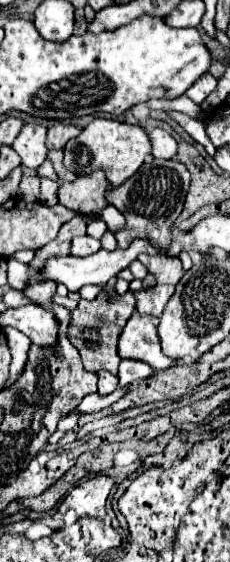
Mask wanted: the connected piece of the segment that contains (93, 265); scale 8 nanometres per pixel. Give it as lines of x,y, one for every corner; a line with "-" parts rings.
136,238
136,240
132,240
132,244
130,244
128,248
124,248
124,250
120,250
120,248
112,250
112,252
108,252
108,250
98,250
96,254
90,254
88,258
76,258
76,256
72,256
72,254
70,254
70,256
62,256
62,258
50,258
48,264
46,264
46,268
44,268
42,278
50,278
50,280
54,280
54,282
58,282
58,284
66,284
70,292
76,292
76,290
80,290
84,284
106,284
106,282
108,282
110,278
114,278
120,270
128,268
128,264
130,264
132,260
136,260
136,256
138,256
140,252
156,254
156,250
152,248
152,244
150,244
148,240

